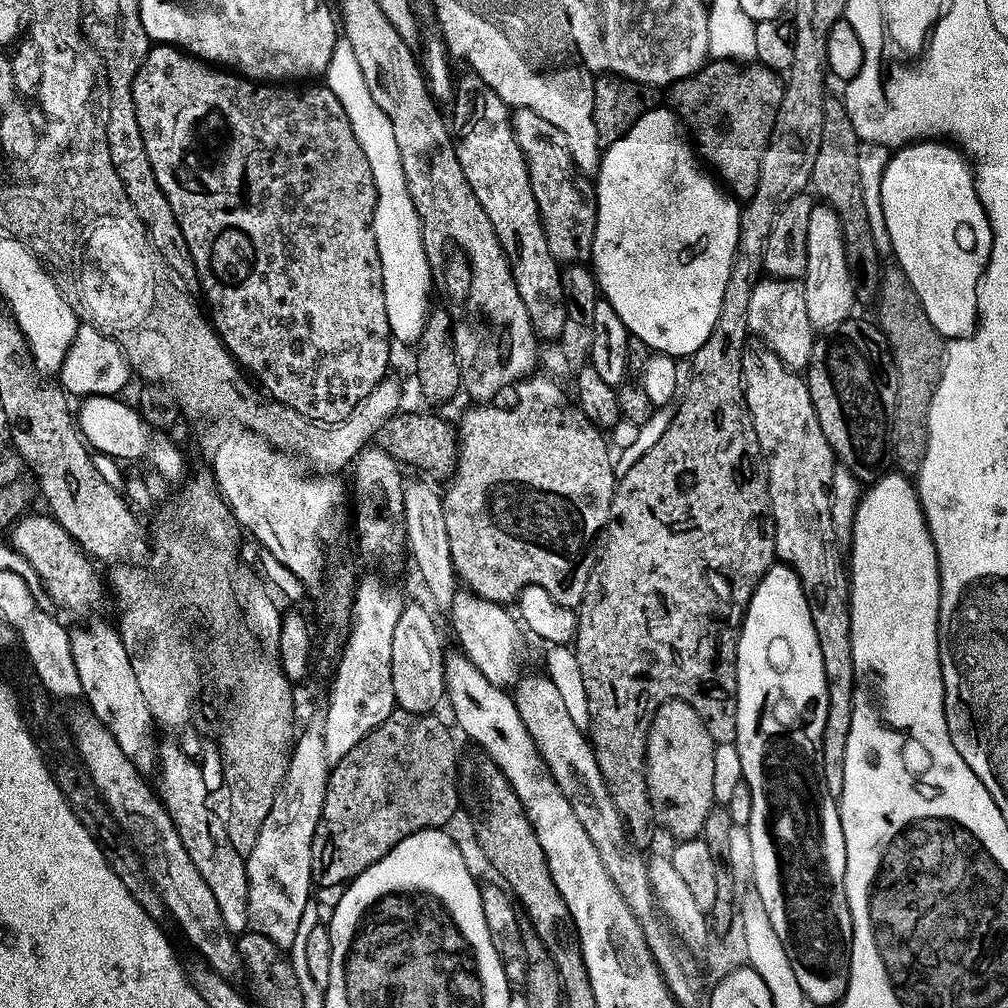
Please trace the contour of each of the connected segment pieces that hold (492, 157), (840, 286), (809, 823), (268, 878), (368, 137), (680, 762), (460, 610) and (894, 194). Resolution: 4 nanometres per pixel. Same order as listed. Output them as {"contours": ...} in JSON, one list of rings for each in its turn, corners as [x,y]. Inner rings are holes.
{"contours":[[[[480,90],[472,108],[476,117],[468,133],[456,144],[456,157],[462,166],[462,174],[466,174],[474,198],[482,202],[482,210],[486,210],[486,218],[490,218],[490,226],[494,226],[494,234],[504,247],[518,294],[522,294],[522,302],[526,302],[526,314],[530,314],[532,329],[537,337],[555,341],[563,334],[564,324],[569,323],[568,310],[564,307],[564,287],[560,284],[561,269],[546,242],[540,211],[530,186],[528,159],[514,138],[509,105],[498,93]]],[[[823,202],[813,203],[810,210],[810,230],[806,236],[806,248],[808,264],[802,273],[802,283],[810,322],[816,330],[837,328],[843,320],[853,315],[852,307],[856,304],[856,284],[852,281],[853,265],[850,263],[850,248],[846,243],[838,214]]],[[[783,562],[773,563],[772,567],[768,569],[768,572],[762,579],[758,582],[758,586],[754,590],[754,594],[750,598],[748,603],[748,609],[744,612],[744,623],[740,625],[738,629],[738,639],[736,641],[736,713],[738,714],[738,730],[737,738],[735,740],[735,746],[738,750],[738,758],[742,758],[742,774],[744,775],[743,783],[750,786],[751,790],[751,822],[747,826],[746,835],[748,835],[748,844],[752,847],[752,874],[754,876],[754,884],[756,886],[756,892],[758,898],[761,902],[761,911],[767,914],[770,918],[771,928],[776,934],[780,941],[784,942],[785,945],[791,949],[789,951],[789,956],[791,958],[791,968],[794,970],[796,979],[798,979],[798,984],[801,986],[804,992],[805,999],[812,1005],[812,1003],[818,1006],[830,1006],[843,997],[847,997],[851,985],[851,970],[852,970],[852,938],[853,938],[853,922],[852,915],[849,910],[849,902],[846,898],[845,892],[845,866],[846,866],[846,842],[845,834],[842,832],[842,822],[840,816],[839,803],[835,798],[835,795],[829,790],[828,783],[825,780],[825,770],[824,770],[824,755],[822,754],[822,734],[826,730],[826,710],[828,709],[828,687],[826,686],[826,670],[822,666],[822,646],[818,646],[818,634],[814,634],[814,622],[810,618],[810,610],[808,609],[808,600],[804,596],[804,591],[800,585],[800,579],[794,574],[794,570],[788,567],[787,564]]],[[[316,722],[312,724],[304,733],[297,735],[294,740],[294,747],[290,752],[290,759],[288,762],[288,773],[284,775],[284,782],[276,791],[276,797],[272,803],[270,814],[264,820],[261,826],[261,832],[258,834],[257,842],[252,847],[251,852],[246,856],[246,867],[248,870],[248,923],[251,931],[258,934],[265,935],[270,938],[271,942],[277,944],[280,949],[288,950],[292,943],[296,940],[296,935],[301,935],[300,923],[304,920],[304,911],[308,908],[308,895],[312,892],[312,843],[316,840],[316,827],[320,824],[320,815],[324,812],[324,794],[328,790],[328,776],[330,780],[330,765],[326,758],[326,744],[324,742],[324,725],[323,723]]],[[[345,38],[337,39],[332,51],[326,73],[326,86],[334,94],[334,98],[342,102],[342,110],[346,110],[346,120],[354,130],[354,138],[358,138],[358,146],[362,146],[366,162],[370,162],[370,174],[374,174],[376,209],[372,229],[382,266],[388,327],[391,335],[403,344],[419,345],[430,311],[428,295],[434,292],[432,268],[422,246],[420,219],[410,198],[406,174],[402,170],[402,158],[398,154],[398,142],[394,142],[394,126],[370,94],[350,42]]],[[[664,700],[654,709],[645,742],[645,782],[649,800],[653,806],[653,818],[661,829],[676,836],[677,841],[699,837],[704,830],[704,823],[716,804],[714,798],[714,750],[716,743],[702,718],[682,700]]],[[[462,590],[462,592],[457,591],[455,595],[453,595],[452,602],[450,605],[450,611],[452,611],[452,624],[454,627],[456,627],[456,636],[458,639],[460,639],[460,644],[462,647],[463,655],[467,656],[468,660],[471,661],[473,665],[475,665],[476,669],[478,669],[479,672],[485,676],[489,682],[492,684],[495,684],[496,687],[507,689],[509,686],[515,685],[518,680],[518,671],[516,672],[516,624],[517,621],[514,619],[512,621],[512,616],[510,613],[507,612],[507,607],[501,606],[499,603],[496,603],[492,600],[485,600],[481,598],[479,595],[476,594],[469,594],[467,591]]],[[[932,138],[897,147],[889,155],[886,174],[882,174],[882,210],[886,210],[886,230],[890,230],[892,256],[900,263],[903,279],[915,299],[922,302],[930,322],[934,322],[945,338],[971,336],[976,330],[980,280],[992,249],[984,248],[986,214],[976,193],[971,163],[959,148]]]]}

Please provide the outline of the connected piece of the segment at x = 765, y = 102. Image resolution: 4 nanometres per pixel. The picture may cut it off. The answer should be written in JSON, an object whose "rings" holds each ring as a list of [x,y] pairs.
{"rings":[[[716,58],[692,75],[672,81],[667,89],[667,107],[690,133],[699,155],[720,171],[723,187],[740,202],[756,192],[762,156],[784,97],[785,81],[776,76],[773,69],[759,62],[740,69],[727,59]]]}

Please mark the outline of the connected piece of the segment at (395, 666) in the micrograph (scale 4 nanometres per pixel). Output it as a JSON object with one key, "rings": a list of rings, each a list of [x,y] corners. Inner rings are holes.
{"rings":[[[405,603],[398,618],[398,626],[394,626],[392,643],[392,685],[396,708],[407,712],[435,713],[440,700],[442,704],[446,696],[445,659],[445,655],[440,654],[440,636],[436,633],[436,624],[431,614],[420,604]]]}

